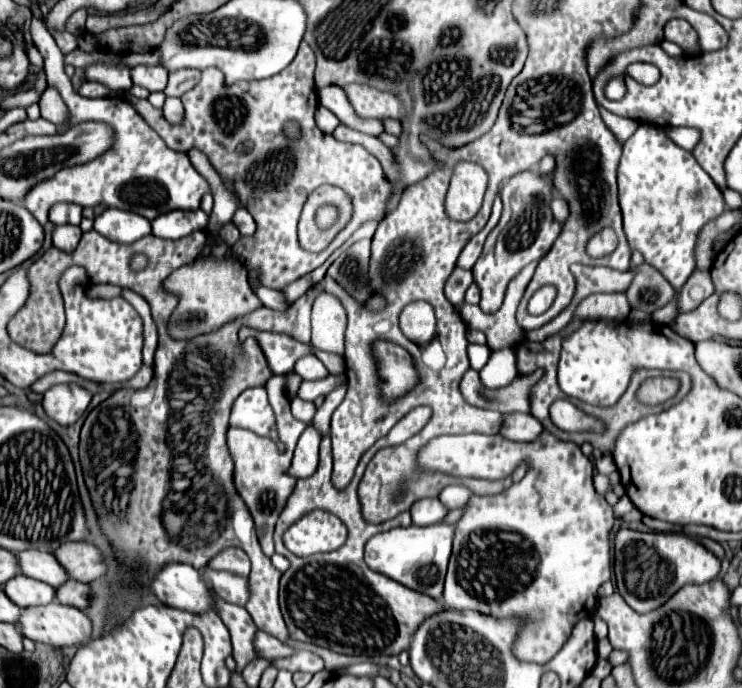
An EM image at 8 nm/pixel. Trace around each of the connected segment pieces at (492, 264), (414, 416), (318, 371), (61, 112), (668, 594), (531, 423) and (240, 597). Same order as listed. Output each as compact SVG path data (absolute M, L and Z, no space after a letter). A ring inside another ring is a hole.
M526 170L516 176L512 176L502 188L500 198L504 204L502 218L498 222L500 234L494 244L494 254L480 254L478 262L472 268L474 284L480 288L480 308L488 314L498 312L504 300L504 292L508 282L532 260L540 260L558 238L562 224L554 220L554 214L550 210L554 184L552 178L540 176L538 172Z
M418 406L414 410L410 410L384 438L380 438L374 446L372 446L372 452L370 452L370 458L384 446L394 446L394 444L402 444L404 440L408 440L412 434L418 434L426 422L430 420L430 414L432 410L428 406Z
M304 356L296 362L294 372L298 376L302 376L302 380L322 380L324 376L328 376L326 366L316 358L316 356Z
M48 86L46 92L42 94L40 110L42 110L42 118L46 118L58 126L64 122L64 118L68 118L68 112L66 112L66 106L60 98L60 92L54 86Z
M622 528L614 538L614 574L622 598L636 612L660 608L686 584L704 584L718 576L720 560L696 538L666 532L636 532Z
M522 412L502 414L502 426L500 426L500 436L502 438L516 440L516 442L530 442L542 430L544 430L542 424L530 414L522 414Z
M206 568L206 576L208 576L208 582L212 584L214 592L230 602L230 604L238 604L238 606L244 606L248 602L248 578L242 578L242 576L232 576L228 572L216 572L216 570L210 570Z

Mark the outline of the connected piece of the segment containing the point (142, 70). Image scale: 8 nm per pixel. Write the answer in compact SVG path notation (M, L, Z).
M136 66L130 70L130 76L136 86L146 88L148 92L162 92L168 82L168 72L160 66Z

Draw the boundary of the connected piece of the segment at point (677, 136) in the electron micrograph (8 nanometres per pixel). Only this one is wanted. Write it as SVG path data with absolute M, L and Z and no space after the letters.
M666 128L668 138L672 138L680 148L692 152L700 142L700 130L696 128Z

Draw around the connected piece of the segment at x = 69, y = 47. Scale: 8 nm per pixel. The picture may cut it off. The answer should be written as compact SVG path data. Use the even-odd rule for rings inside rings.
M56 32L56 44L58 44L58 48L62 50L62 54L68 54L68 52L72 52L76 46L78 46L78 36L76 34L70 34L70 32Z

